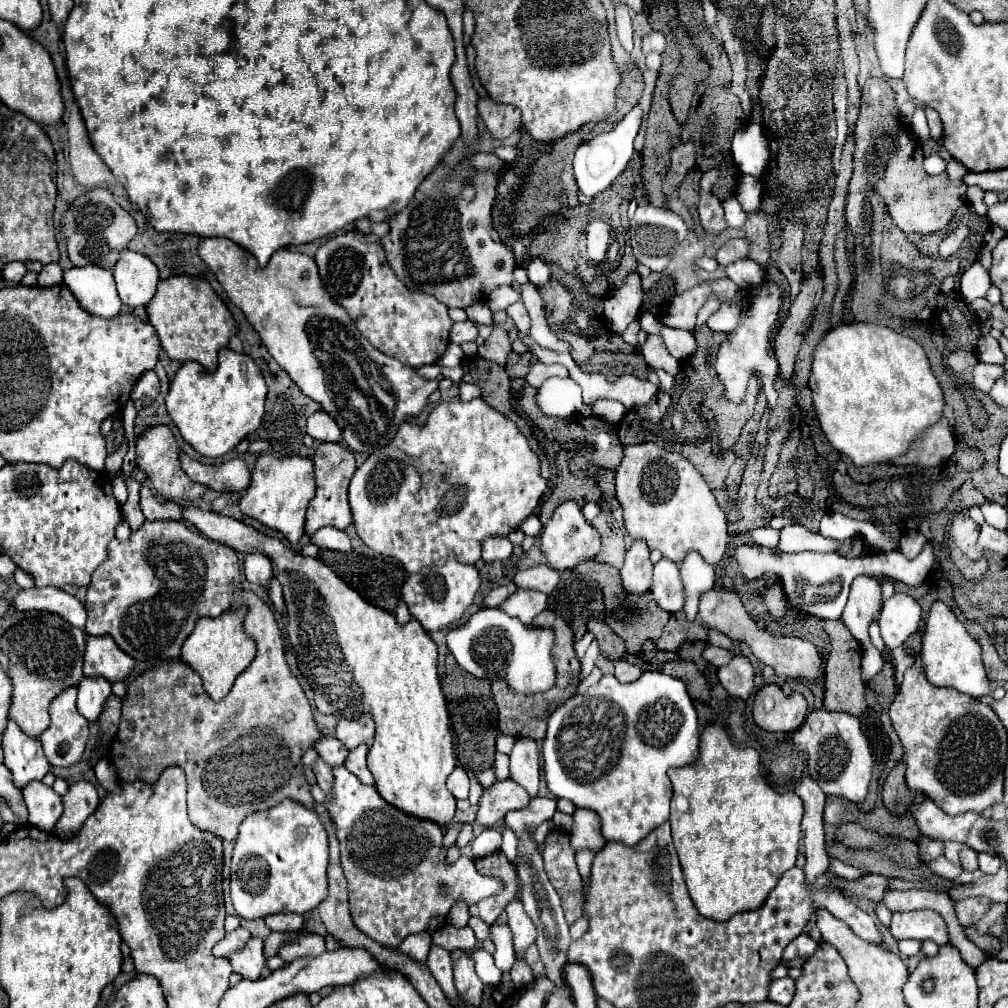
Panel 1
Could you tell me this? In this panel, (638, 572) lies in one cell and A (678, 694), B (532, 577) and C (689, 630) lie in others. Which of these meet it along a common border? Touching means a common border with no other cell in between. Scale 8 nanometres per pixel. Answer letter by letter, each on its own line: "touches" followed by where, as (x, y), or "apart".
A: apart
B: apart
C: apart

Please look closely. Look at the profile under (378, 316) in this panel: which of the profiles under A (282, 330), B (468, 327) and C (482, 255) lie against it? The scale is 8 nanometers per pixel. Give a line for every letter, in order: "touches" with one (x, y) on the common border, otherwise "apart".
A: touches (353, 321)
B: touches (450, 332)
C: touches (403, 282)

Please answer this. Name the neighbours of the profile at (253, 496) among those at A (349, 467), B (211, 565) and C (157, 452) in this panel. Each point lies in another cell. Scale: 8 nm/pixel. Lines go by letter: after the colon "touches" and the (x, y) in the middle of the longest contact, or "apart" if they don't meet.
A: touches (313, 497)
B: apart
C: apart

